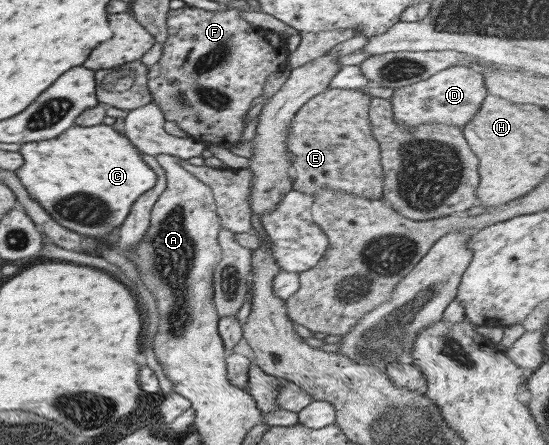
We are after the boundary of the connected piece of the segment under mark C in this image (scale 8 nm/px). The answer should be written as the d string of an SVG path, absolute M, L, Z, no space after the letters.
M76 126L59 138L21 146L23 166L16 170L33 199L61 226L93 238L105 238L123 224L135 200L155 187L157 173L143 160L141 151L111 126Z

